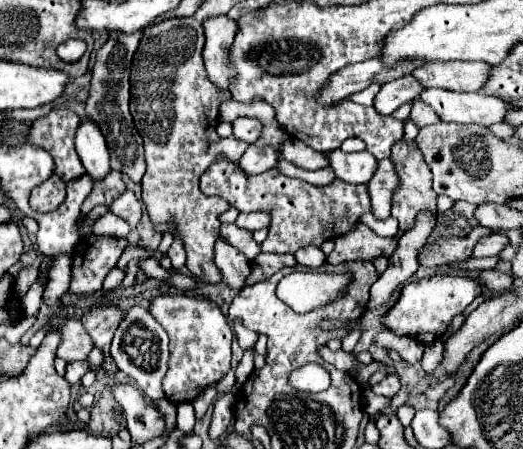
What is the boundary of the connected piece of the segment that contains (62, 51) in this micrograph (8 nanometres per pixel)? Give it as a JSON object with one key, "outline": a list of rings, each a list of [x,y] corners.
{"outline":[[[67,39],[57,47],[57,55],[63,61],[79,61],[83,57],[85,49],[87,49],[87,45],[83,39]]]}

